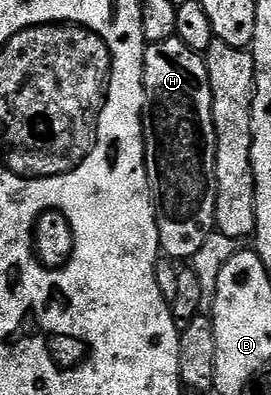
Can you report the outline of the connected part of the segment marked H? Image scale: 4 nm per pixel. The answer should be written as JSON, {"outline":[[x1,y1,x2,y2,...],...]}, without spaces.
{"outline":[[176,37,156,41,146,48,142,83,146,86,147,97,146,108,142,110,142,136,146,146,150,194,154,196,154,206,158,209,158,246,161,254,171,260,190,261,199,252,200,245,216,231,216,129,205,58,199,52,188,49,188,45]]}

